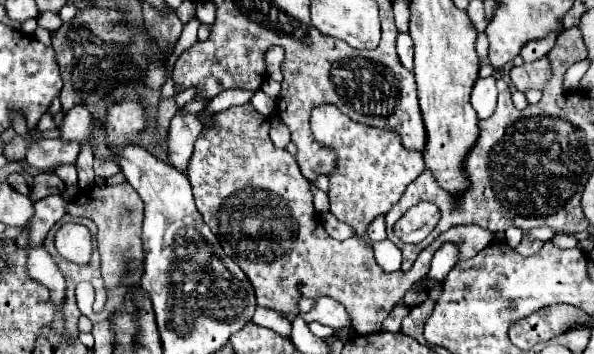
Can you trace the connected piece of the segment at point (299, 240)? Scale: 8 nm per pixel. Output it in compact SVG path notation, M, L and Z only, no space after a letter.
M246 103L217 113L214 121L214 127L204 127L196 140L192 163L188 165L188 179L192 183L196 207L202 213L206 225L220 241L224 253L240 263L240 269L254 285L256 301L262 307L272 307L286 315L296 315L296 301L300 297L314 299L320 295L328 295L346 307L356 333L378 333L382 321L392 311L392 307L400 303L404 293L428 273L432 255L444 241L460 245L460 259L470 259L478 251L482 251L492 239L492 233L484 231L478 225L456 225L450 227L446 233L440 233L426 249L422 249L410 271L386 273L376 263L372 255L372 245L368 245L364 239L352 237L348 241L336 241L324 231L324 225L312 207L308 179L304 179L304 175L300 173L296 159L288 151L274 147L268 137L268 117L260 115L250 103Z

